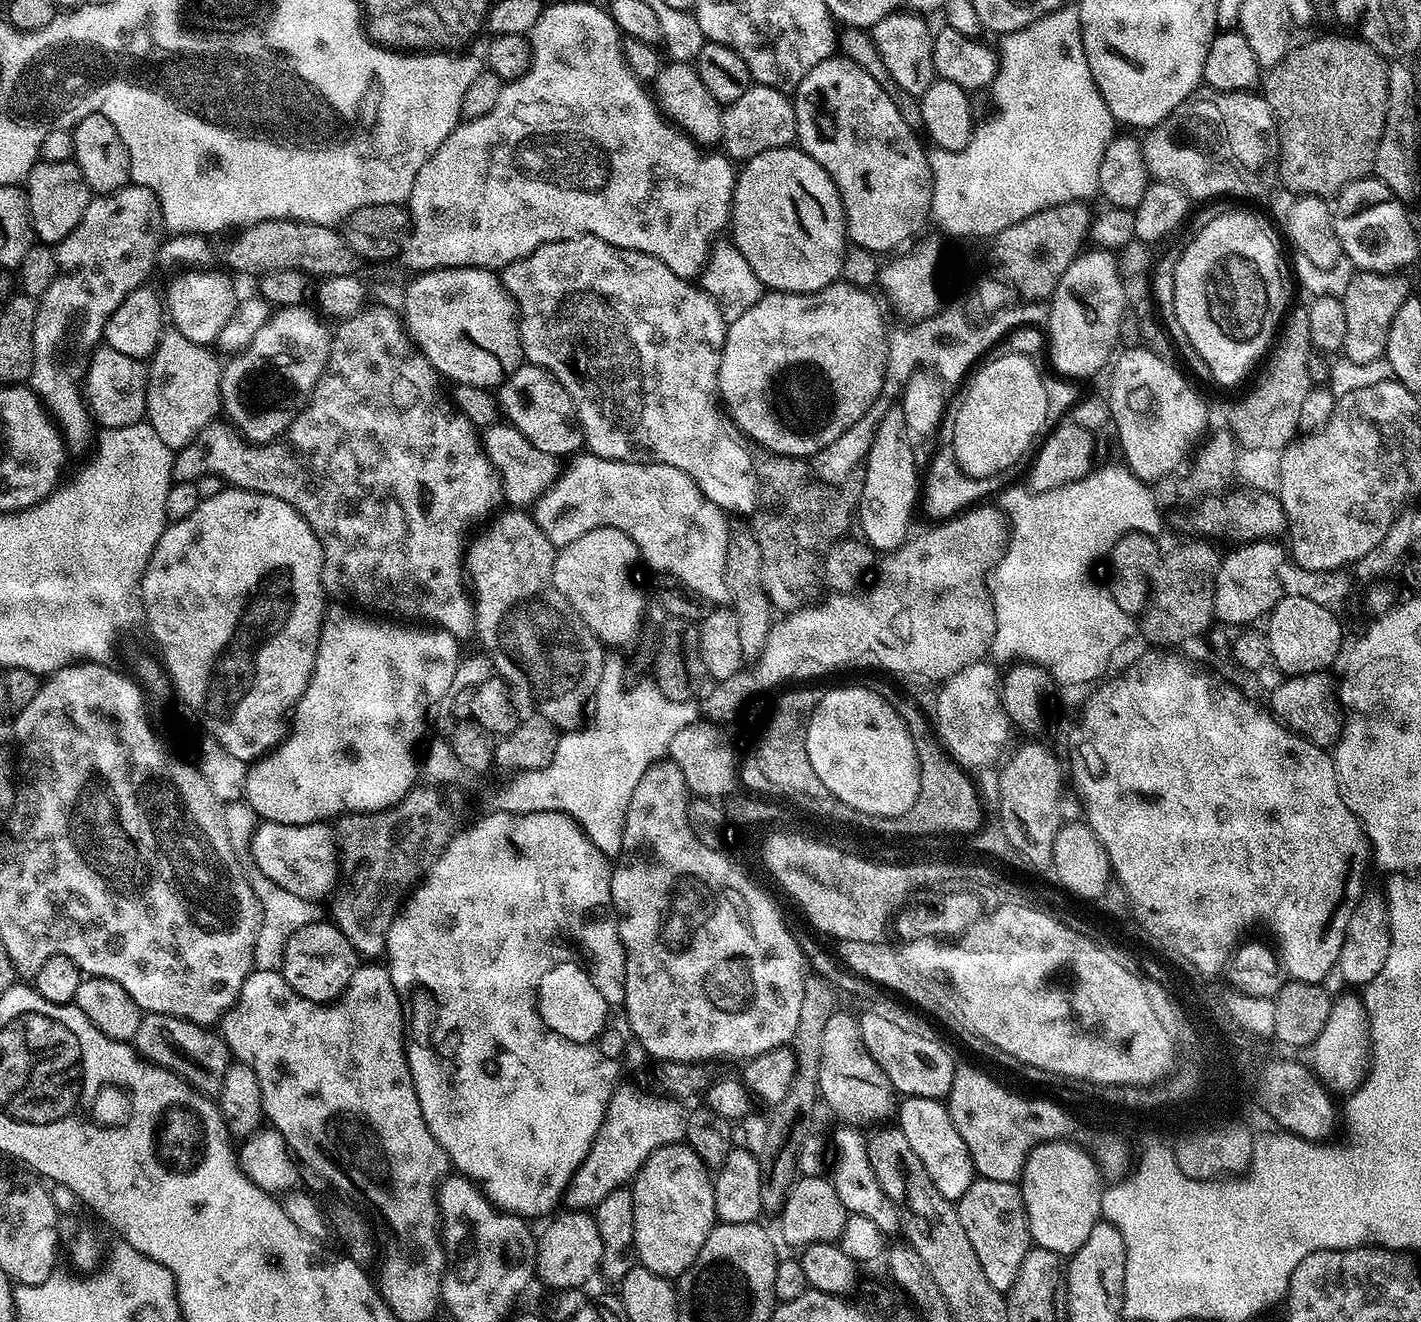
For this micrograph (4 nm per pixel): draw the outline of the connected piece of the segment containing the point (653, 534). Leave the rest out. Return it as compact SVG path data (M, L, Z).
M591 454L573 455L565 464L568 465L565 468L563 465L556 480L534 503L535 522L557 550L574 542L574 538L582 538L582 534L590 534L590 530L622 530L622 534L626 534L640 547L643 561L647 561L654 571L665 572L666 575L681 580L685 584L681 585L701 601L713 600L713 605L720 606L729 599L723 577L730 535L729 517L723 508L704 497L700 487L687 474L665 464L607 460Z

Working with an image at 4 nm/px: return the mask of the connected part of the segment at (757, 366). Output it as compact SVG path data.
M837 282L817 292L773 292L768 290L758 302L754 302L754 306L750 306L750 310L746 310L746 314L742 314L742 318L731 321L724 333L722 362L718 370L718 396L730 420L730 415L732 415L731 423L733 425L736 423L754 443L761 444L759 446L761 449L777 452L780 456L811 458L826 446L833 444L842 434L846 434L846 430L850 430L850 426L854 426L854 422L858 422L858 418L862 418L862 414L866 414L866 410L870 410L870 406L884 390L884 367L888 357L889 329L884 328L884 316L880 313L880 304L871 296L872 294L871 291L858 288L855 284L847 282Z

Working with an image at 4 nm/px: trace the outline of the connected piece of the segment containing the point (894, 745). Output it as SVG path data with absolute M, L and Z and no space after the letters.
M832 688L825 691L808 720L806 754L810 754L810 766L814 766L814 774L818 774L822 786L854 810L868 815L898 816L906 814L918 798L920 763L908 724L896 713L887 695L879 696L872 688Z

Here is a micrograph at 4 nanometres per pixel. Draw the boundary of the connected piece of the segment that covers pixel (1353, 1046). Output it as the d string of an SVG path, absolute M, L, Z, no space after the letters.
M1338 998L1333 1001L1330 1018L1327 1019L1322 1034L1312 1045L1312 1051L1314 1051L1313 1071L1324 1086L1335 1093L1337 1093L1336 1091L1355 1093L1359 1089L1370 1067L1371 1036L1369 1034L1368 1016L1365 1014L1363 1005L1357 999L1355 1001L1352 998L1342 1000Z

